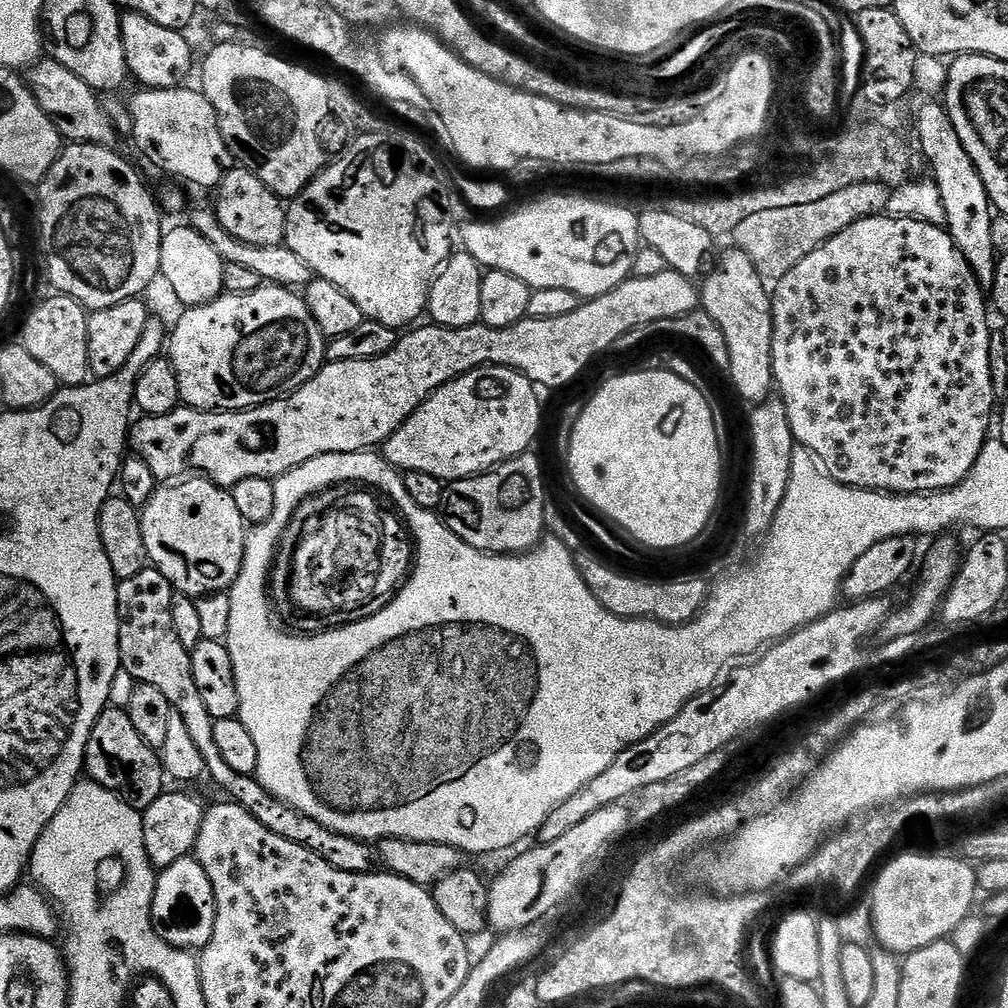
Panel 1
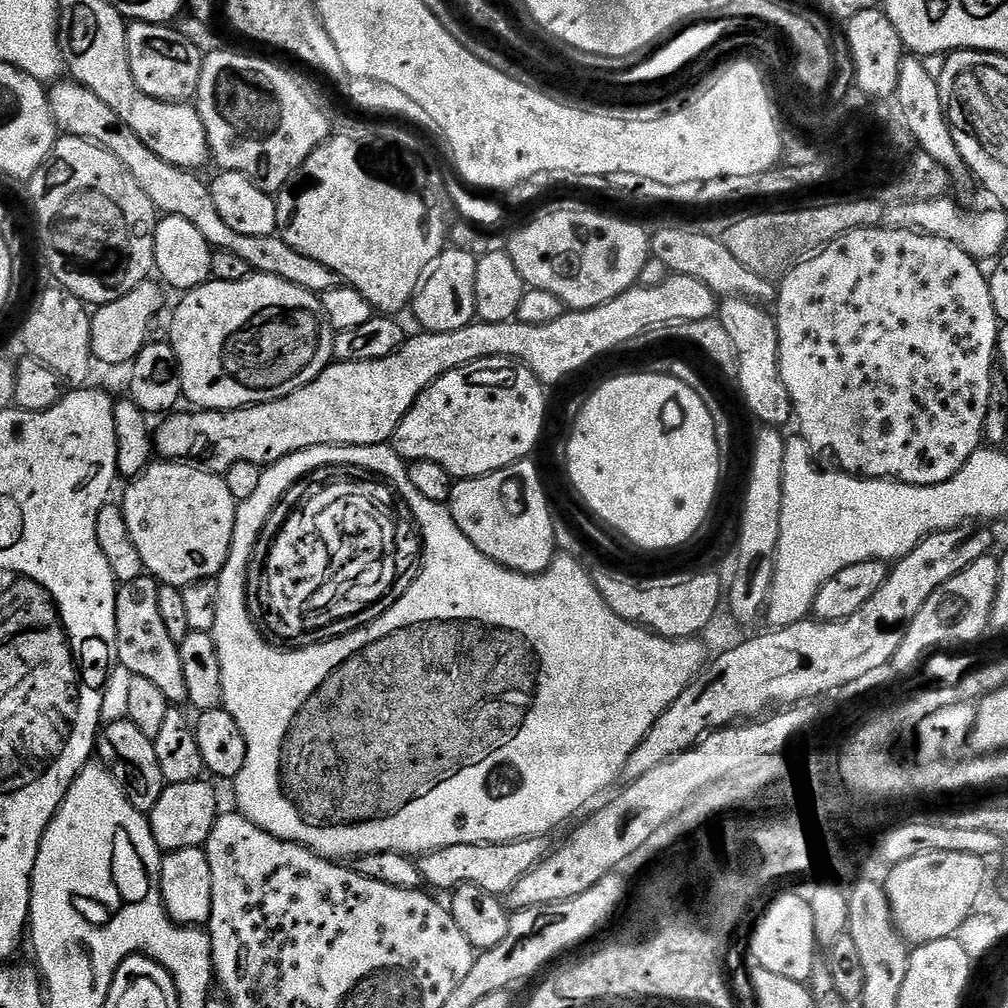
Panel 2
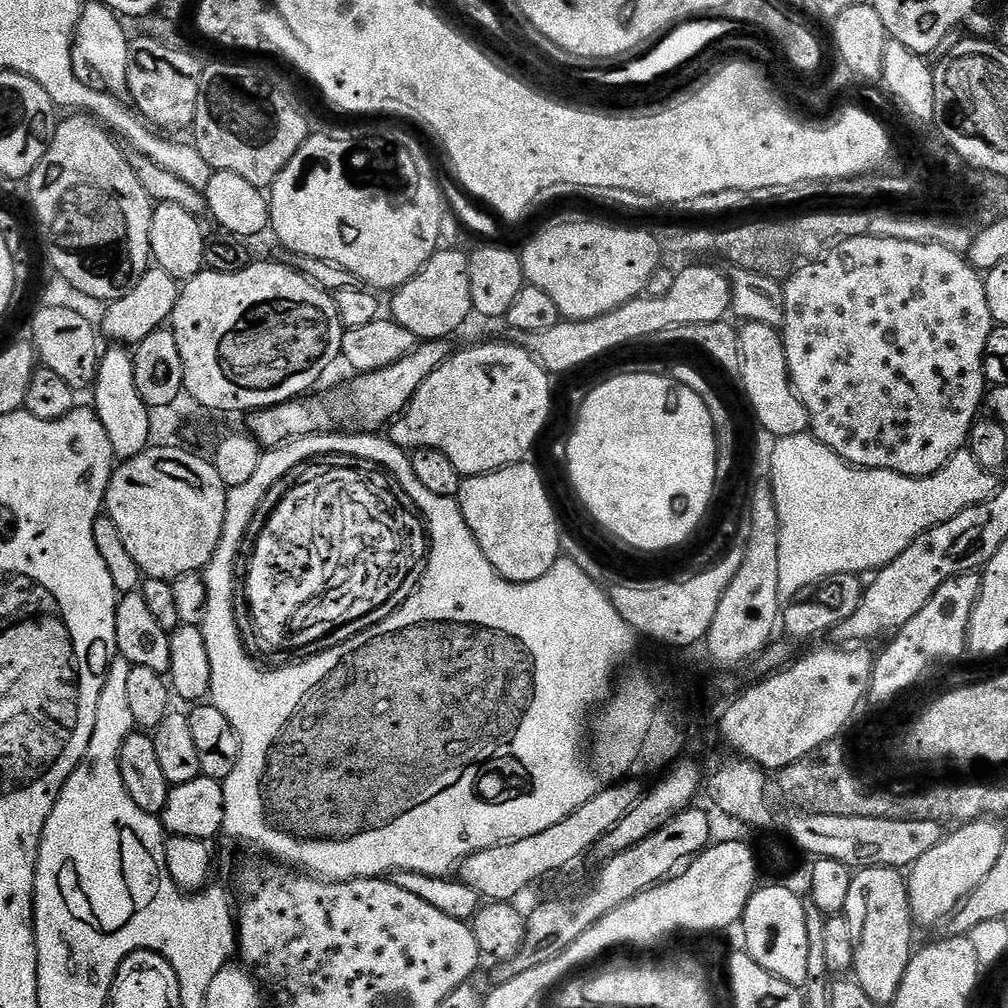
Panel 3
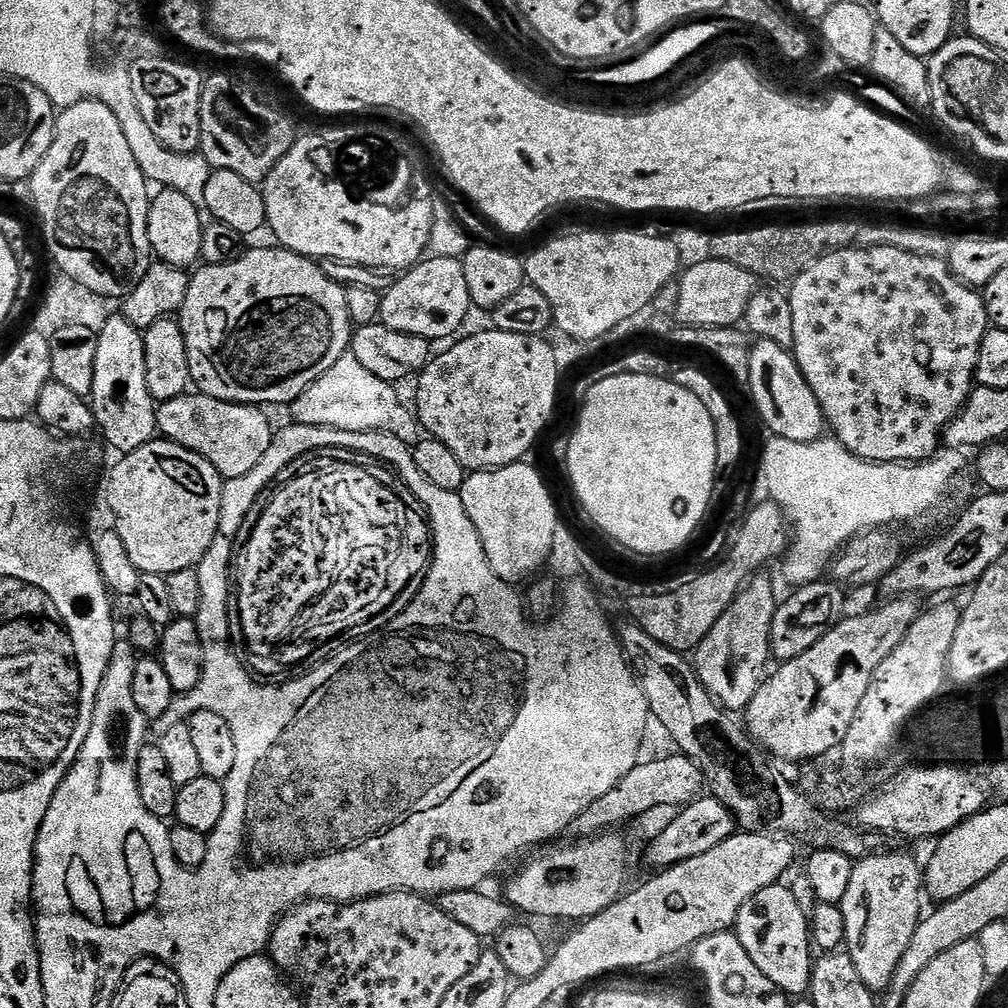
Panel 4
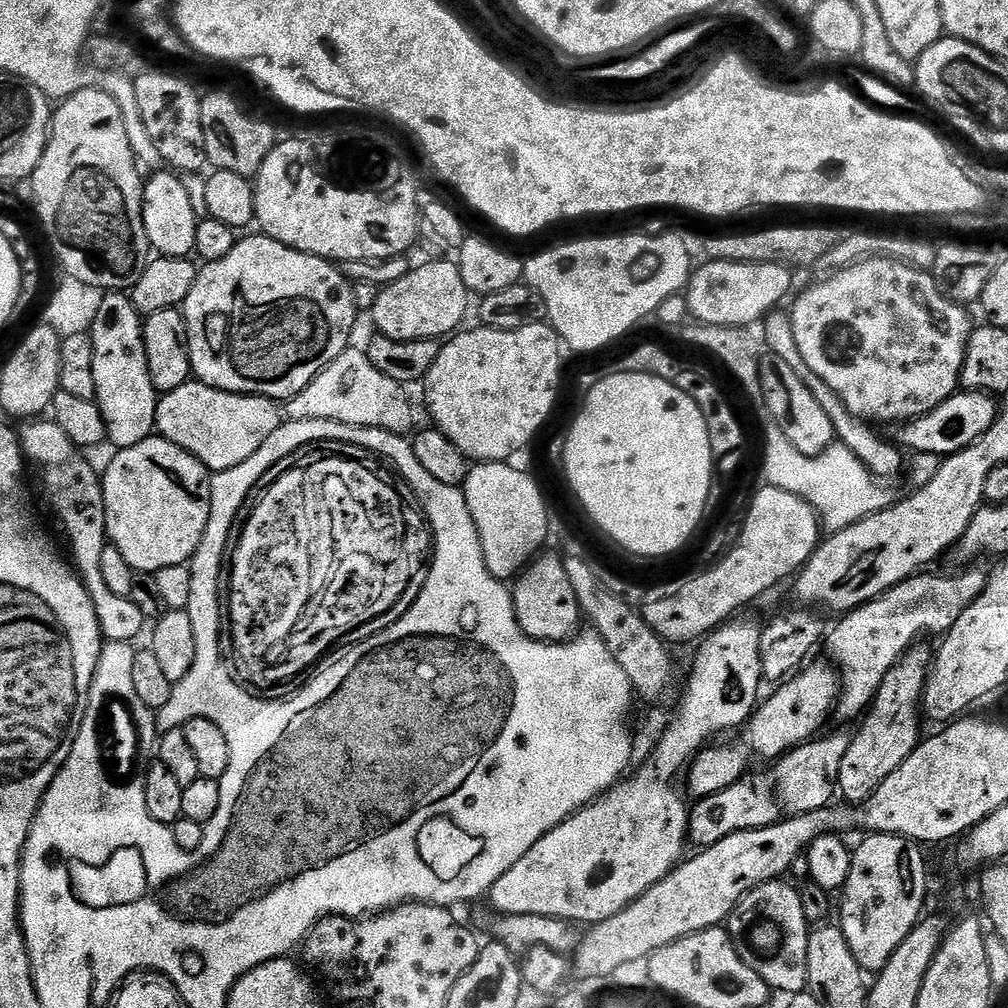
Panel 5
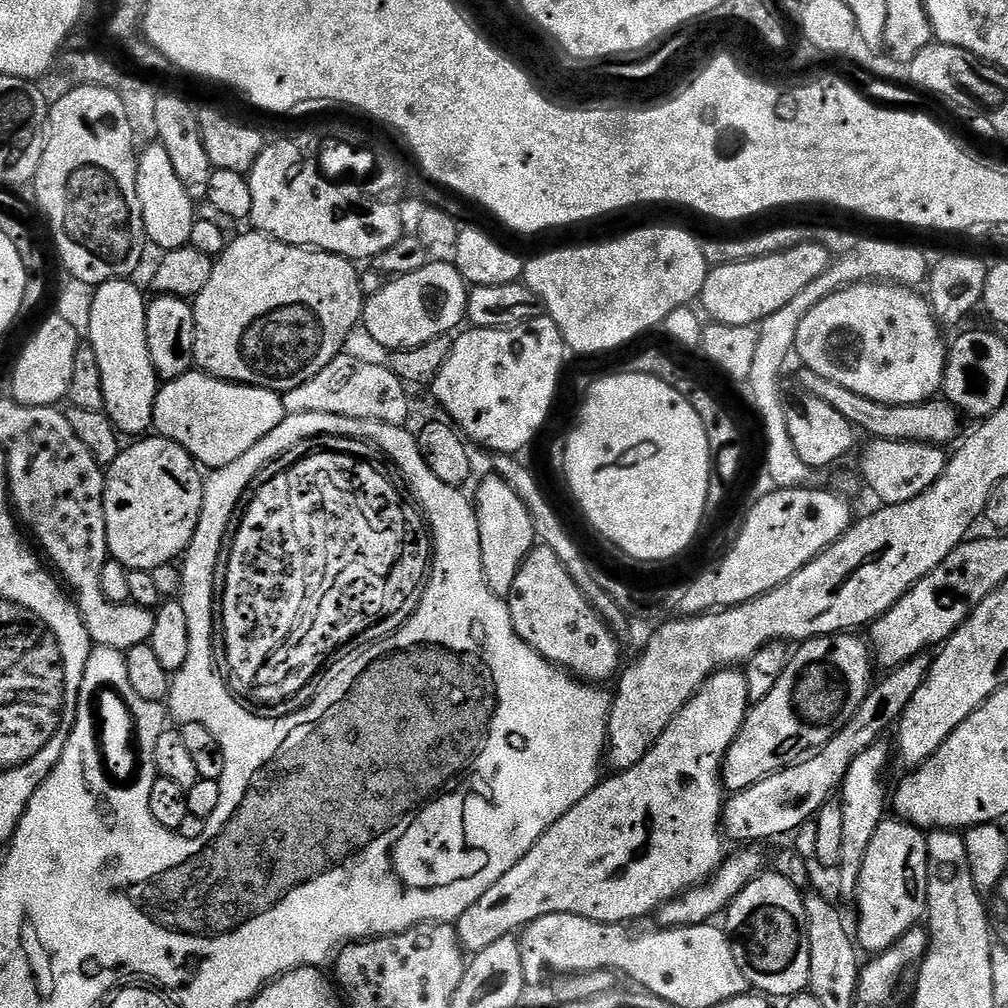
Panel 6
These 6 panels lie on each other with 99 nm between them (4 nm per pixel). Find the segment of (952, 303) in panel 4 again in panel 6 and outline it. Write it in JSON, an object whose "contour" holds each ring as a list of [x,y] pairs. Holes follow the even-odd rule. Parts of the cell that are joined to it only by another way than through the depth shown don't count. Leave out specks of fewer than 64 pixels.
{"contour":[[[865,282],[862,284],[850,284],[840,292],[830,294],[818,306],[814,306],[802,318],[802,326],[798,326],[798,338],[794,349],[795,355],[804,359],[803,367],[809,372],[822,374],[822,378],[830,378],[830,382],[838,382],[838,386],[846,386],[846,390],[854,390],[854,394],[862,394],[874,402],[883,404],[922,404],[931,400],[941,391],[944,383],[944,362],[946,359],[946,340],[942,333],[942,325],[936,320],[929,301],[919,291],[911,288],[902,288],[899,284],[885,284],[883,282]]]}

